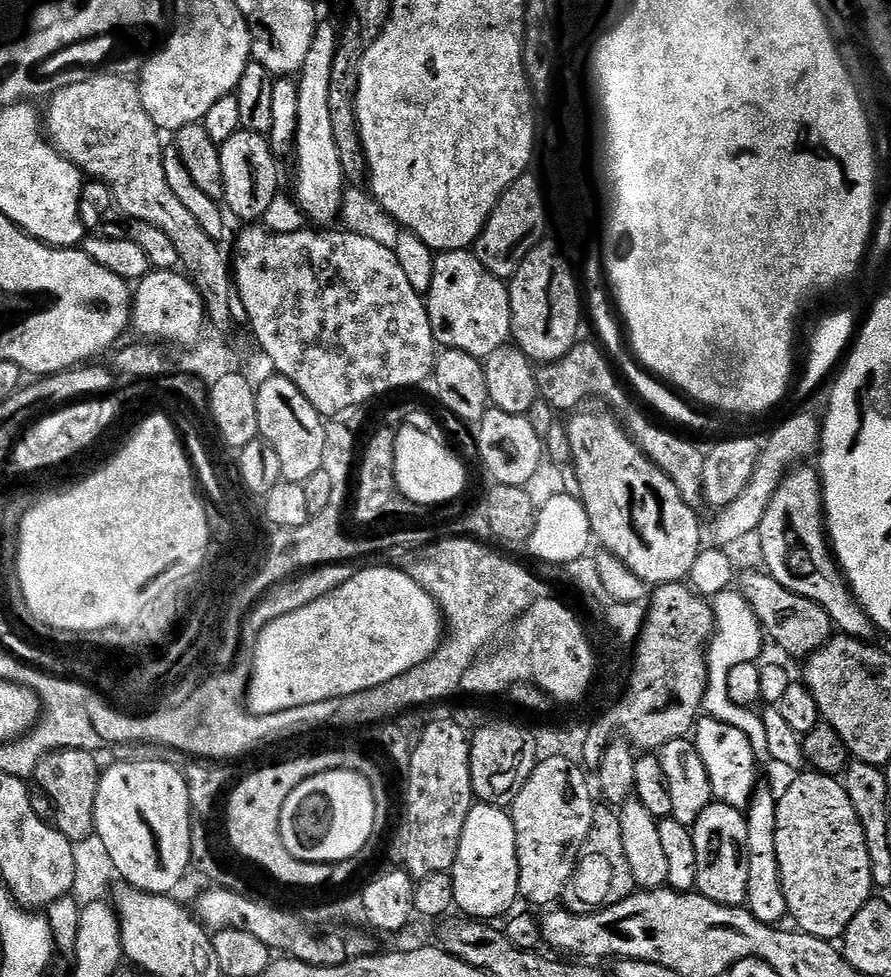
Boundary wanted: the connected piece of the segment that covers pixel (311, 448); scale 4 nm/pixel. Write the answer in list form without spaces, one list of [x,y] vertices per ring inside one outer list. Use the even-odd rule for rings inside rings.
[[[279,374],[271,375],[256,388],[260,436],[267,444],[274,446],[274,454],[278,454],[281,477],[295,484],[304,484],[306,478],[318,474],[318,470],[324,467],[326,420],[306,398],[306,394],[302,394],[302,390],[298,390],[298,386],[290,382],[290,378]]]

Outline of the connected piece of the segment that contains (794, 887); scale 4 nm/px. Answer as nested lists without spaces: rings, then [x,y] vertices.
[[[804,770],[799,773],[797,780],[788,784],[788,789],[779,793],[776,801],[776,853],[778,854],[778,868],[782,878],[782,886],[788,903],[788,916],[796,919],[795,927],[805,932],[807,936],[816,936],[820,940],[836,942],[843,937],[844,931],[854,922],[854,914],[862,910],[866,901],[873,899],[874,885],[872,883],[872,871],[870,870],[870,850],[866,850],[866,834],[862,830],[862,822],[858,822],[858,814],[846,794],[843,783],[837,777],[823,776],[820,772]]]

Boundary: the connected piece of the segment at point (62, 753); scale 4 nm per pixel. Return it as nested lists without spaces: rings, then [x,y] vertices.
[[[62,749],[49,753],[41,761],[30,779],[32,805],[38,814],[54,830],[73,842],[90,839],[96,831],[96,799],[101,771],[91,752],[80,749]]]

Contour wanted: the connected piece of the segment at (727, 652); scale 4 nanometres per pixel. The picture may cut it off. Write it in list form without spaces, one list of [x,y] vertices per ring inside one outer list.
[[[727,590],[714,597],[716,613],[716,631],[712,633],[712,641],[708,644],[708,685],[704,695],[703,711],[716,720],[728,720],[730,705],[728,702],[728,675],[734,666],[742,666],[742,662],[756,662],[761,659],[760,651],[766,645],[766,633],[760,626],[760,619],[746,602],[739,590]]]

